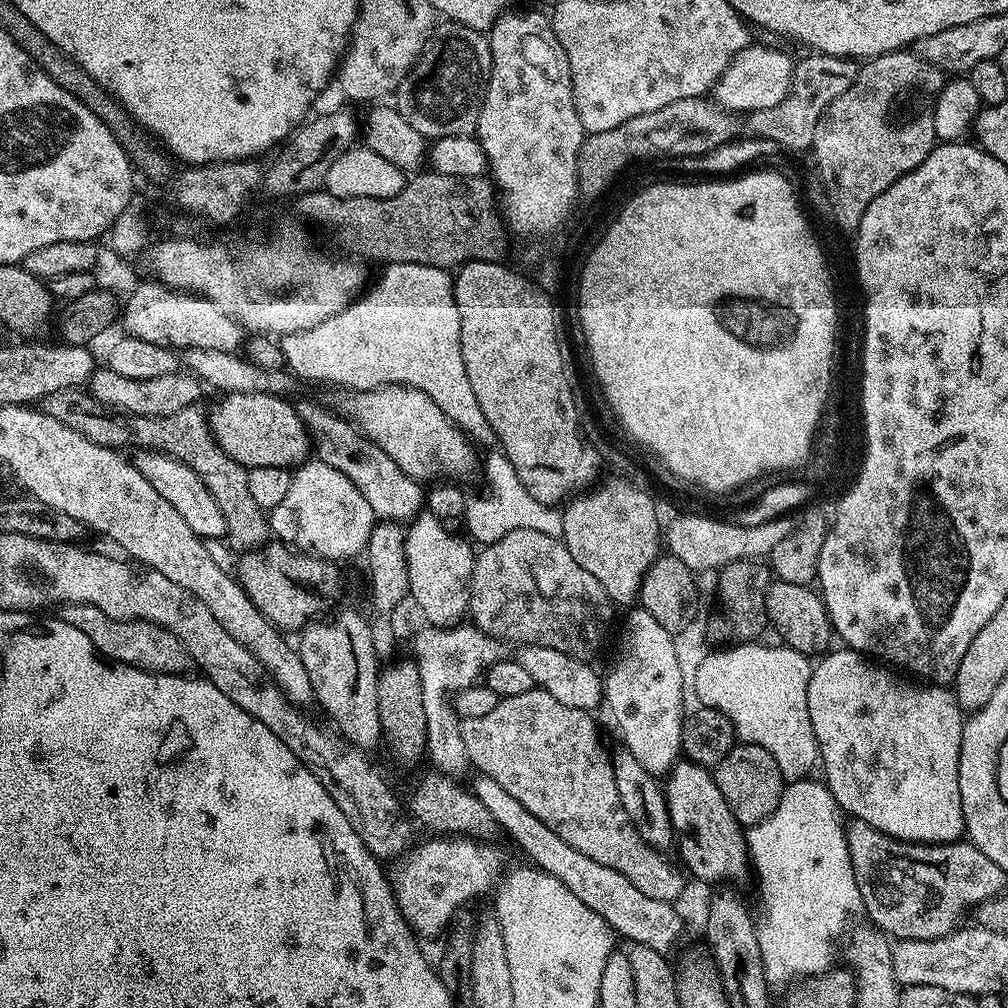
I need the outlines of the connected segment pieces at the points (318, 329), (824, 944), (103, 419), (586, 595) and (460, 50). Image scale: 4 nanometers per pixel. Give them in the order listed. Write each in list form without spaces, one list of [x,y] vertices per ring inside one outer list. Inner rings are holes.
[[[394,263],[387,265],[378,278],[376,284],[372,285],[360,294],[355,300],[339,311],[336,315],[326,318],[325,322],[320,322],[317,326],[311,327],[306,331],[295,331],[294,334],[286,335],[279,339],[279,346],[283,351],[286,360],[287,369],[300,381],[308,380],[318,384],[336,384],[335,387],[345,388],[351,391],[365,392],[368,389],[380,388],[386,384],[410,385],[412,388],[420,389],[428,397],[437,403],[438,408],[455,425],[462,429],[470,440],[477,445],[496,444],[496,435],[489,422],[486,421],[485,415],[482,414],[482,408],[477,402],[474,389],[471,387],[470,378],[466,375],[466,368],[463,365],[461,354],[461,319],[458,318],[458,308],[456,299],[453,296],[453,277],[447,269],[440,267],[426,266],[424,263]]]
[[[805,778],[803,780],[791,781],[783,792],[782,798],[779,799],[778,806],[768,815],[762,823],[751,825],[745,833],[745,840],[748,846],[749,863],[751,864],[753,873],[757,873],[756,880],[758,882],[758,910],[756,908],[756,932],[758,944],[760,944],[760,952],[762,952],[762,962],[765,968],[765,978],[769,987],[782,988],[789,987],[810,976],[820,975],[824,971],[829,971],[835,963],[834,958],[838,956],[838,948],[836,946],[840,938],[847,935],[847,932],[853,925],[853,918],[861,915],[864,909],[864,903],[861,900],[861,894],[858,893],[857,880],[854,878],[853,864],[850,862],[849,846],[845,838],[845,821],[842,810],[834,799],[833,794],[827,788],[827,785],[819,779]]]
[[[80,388],[58,390],[58,394],[50,394],[42,401],[42,410],[50,414],[50,418],[58,418],[62,426],[70,426],[70,430],[78,430],[82,438],[90,438],[98,446],[117,450],[147,450],[164,452],[178,462],[190,466],[194,474],[202,478],[203,485],[209,490],[222,511],[227,524],[227,543],[237,552],[261,549],[269,541],[269,519],[265,509],[254,501],[250,491],[249,469],[234,462],[212,439],[208,431],[208,417],[200,404],[186,406],[186,410],[178,410],[178,414],[165,416],[135,416],[129,412],[117,412],[115,408],[105,408],[87,391]]]
[[[513,530],[506,534],[506,538],[498,538],[498,542],[481,547],[472,571],[467,615],[475,627],[505,645],[537,644],[562,650],[571,656],[592,658],[604,644],[604,635],[608,632],[614,605],[606,590],[602,590],[602,582],[598,582],[594,574],[582,570],[582,566],[574,562],[563,539],[556,534],[551,536],[550,532]]]
[[[445,19],[433,27],[420,57],[411,70],[402,78],[402,82],[394,93],[394,107],[426,138],[437,136],[466,136],[476,131],[476,123],[484,105],[484,95],[488,89],[488,75],[492,69],[492,55],[488,38],[484,32],[474,30],[470,26],[462,26],[458,22]]]

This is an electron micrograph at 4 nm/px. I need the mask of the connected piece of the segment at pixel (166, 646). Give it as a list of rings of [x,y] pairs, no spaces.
[[[65,604],[59,609],[59,619],[65,620],[74,630],[82,630],[90,638],[92,647],[109,661],[125,664],[143,672],[159,676],[182,676],[191,673],[194,661],[190,650],[170,630],[149,620],[115,620],[98,606],[89,604]]]

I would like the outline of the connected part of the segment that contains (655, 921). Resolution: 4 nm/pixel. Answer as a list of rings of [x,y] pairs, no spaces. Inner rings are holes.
[[[476,774],[471,777],[470,791],[494,814],[497,827],[506,832],[510,839],[529,856],[531,863],[540,868],[546,874],[558,878],[574,898],[579,898],[598,914],[598,918],[606,921],[609,928],[617,937],[625,936],[632,944],[650,946],[650,950],[658,950],[665,954],[671,953],[671,948],[680,940],[680,935],[684,932],[684,920],[676,913],[675,903],[649,898],[647,894],[642,894],[626,874],[618,874],[618,870],[610,870],[610,866],[602,866],[602,862],[594,862],[594,858],[586,858],[586,854],[581,854],[570,846],[570,842],[562,842],[546,822],[538,822],[518,798],[514,798],[494,778],[483,774]]]

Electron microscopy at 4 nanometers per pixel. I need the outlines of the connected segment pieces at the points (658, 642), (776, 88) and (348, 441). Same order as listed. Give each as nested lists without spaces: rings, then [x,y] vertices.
[[[633,607],[632,612],[624,620],[624,637],[620,640],[620,653],[612,664],[612,669],[603,673],[604,698],[603,703],[608,704],[616,724],[620,727],[620,736],[623,747],[638,758],[638,763],[650,774],[657,778],[667,777],[677,760],[681,759],[680,735],[684,729],[686,711],[684,712],[684,688],[686,692],[686,676],[684,668],[680,665],[680,656],[676,653],[676,644],[673,633],[667,632],[646,609]]]
[[[749,43],[726,66],[726,70],[718,78],[714,89],[714,99],[723,108],[737,114],[747,114],[754,110],[773,110],[780,107],[782,98],[792,85],[793,57],[788,57],[780,48],[767,48],[764,44]]]
[[[312,400],[295,401],[294,407],[298,418],[306,426],[315,459],[341,471],[354,482],[359,493],[370,502],[377,521],[411,522],[420,515],[426,504],[425,489],[408,477],[406,470],[402,470],[402,466],[398,466],[398,462],[394,462],[382,446],[370,442],[370,438],[366,438],[352,421],[344,419],[331,407],[323,408]]]

